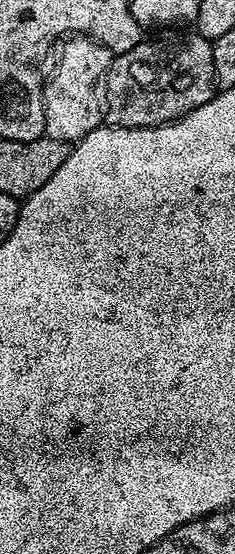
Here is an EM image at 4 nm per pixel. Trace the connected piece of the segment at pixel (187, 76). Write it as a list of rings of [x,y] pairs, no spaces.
[[[186,30],[183,36],[166,34],[163,40],[143,39],[132,50],[117,53],[110,61],[110,69],[104,77],[104,120],[116,128],[159,128],[161,124],[172,124],[181,116],[204,106],[216,94],[214,78],[214,46],[211,41]]]

